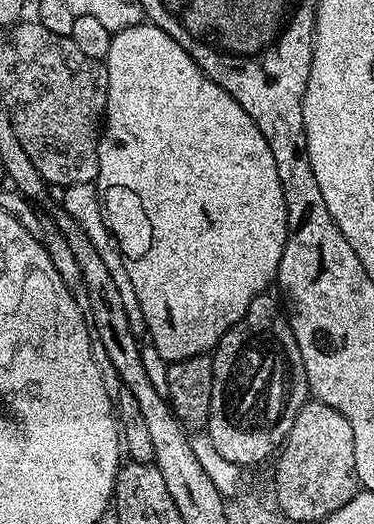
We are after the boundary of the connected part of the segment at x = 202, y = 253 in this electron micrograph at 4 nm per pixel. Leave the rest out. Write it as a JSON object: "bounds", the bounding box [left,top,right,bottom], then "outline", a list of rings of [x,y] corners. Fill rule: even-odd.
{"bounds":[95,22,289,362],"outline":[[[142,22],[125,28],[122,32],[113,33],[111,50],[107,50],[107,58],[103,61],[107,70],[107,106],[105,119],[99,142],[99,174],[95,181],[97,193],[101,196],[101,210],[105,214],[105,225],[117,242],[117,249],[125,259],[127,278],[131,278],[131,286],[135,286],[135,298],[139,298],[139,306],[143,310],[147,340],[165,359],[165,362],[182,360],[208,353],[216,349],[218,342],[243,318],[247,306],[256,296],[266,291],[268,284],[277,279],[279,262],[283,258],[283,246],[287,242],[289,227],[287,226],[287,206],[283,198],[283,186],[279,182],[279,170],[275,170],[275,158],[271,154],[271,146],[267,146],[267,138],[255,126],[251,114],[223,90],[211,78],[203,74],[203,70],[159,26]]]}

